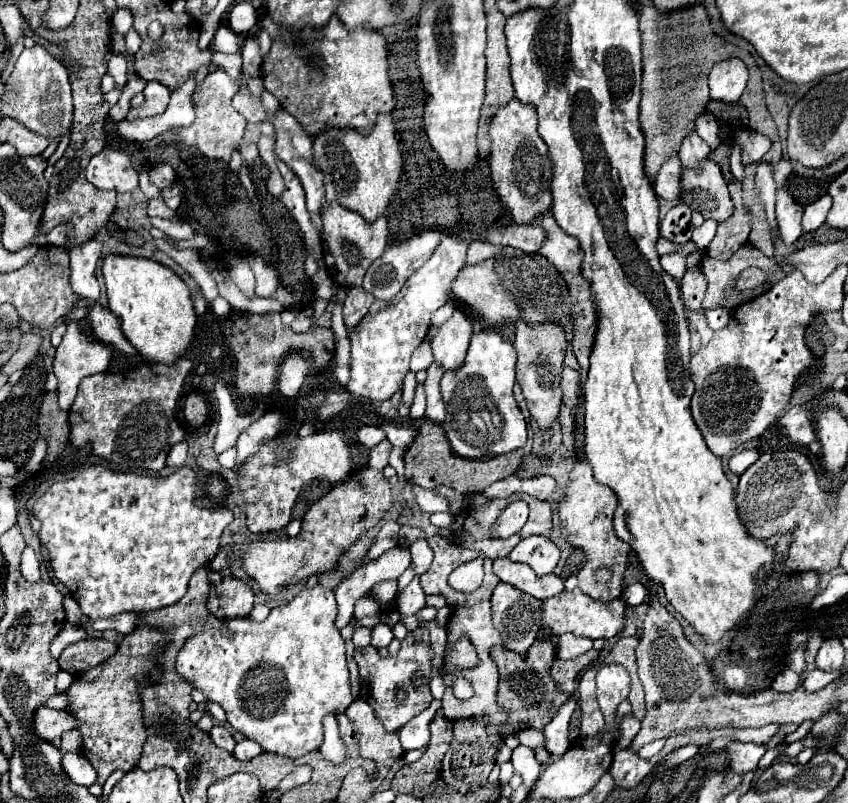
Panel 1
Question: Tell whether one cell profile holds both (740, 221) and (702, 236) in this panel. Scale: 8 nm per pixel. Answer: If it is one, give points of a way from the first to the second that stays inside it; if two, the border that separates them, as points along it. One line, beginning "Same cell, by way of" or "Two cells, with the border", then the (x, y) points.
Two cells, with the border (707, 250), (709, 244), (711, 243), (711, 240), (713, 240), (713, 238), (715, 237), (718, 228), (718, 223)

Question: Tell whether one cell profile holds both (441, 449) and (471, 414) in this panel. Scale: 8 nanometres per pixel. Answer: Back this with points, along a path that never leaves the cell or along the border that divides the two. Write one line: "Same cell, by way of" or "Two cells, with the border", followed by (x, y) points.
Two cells, with the border (442, 425), (456, 455), (477, 459), (500, 456), (511, 452)

